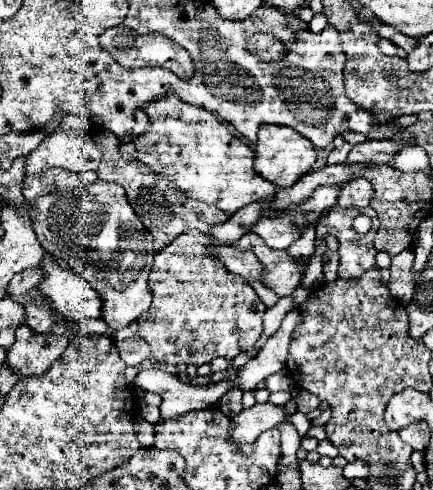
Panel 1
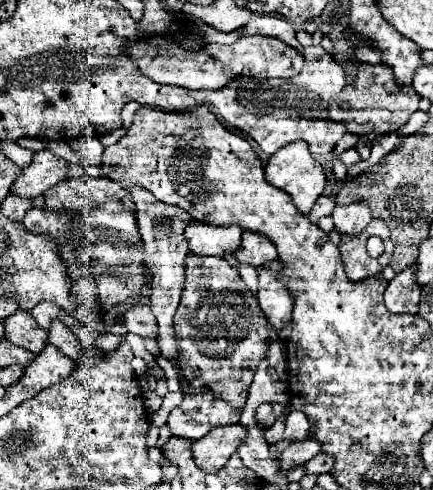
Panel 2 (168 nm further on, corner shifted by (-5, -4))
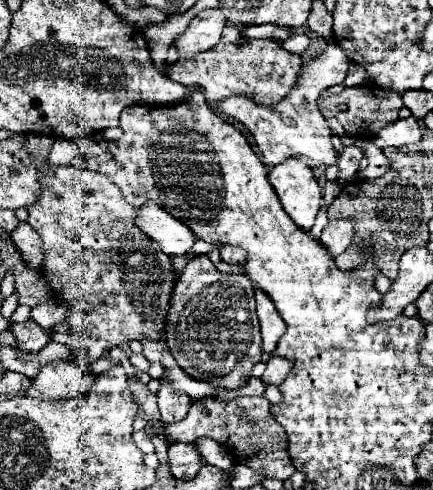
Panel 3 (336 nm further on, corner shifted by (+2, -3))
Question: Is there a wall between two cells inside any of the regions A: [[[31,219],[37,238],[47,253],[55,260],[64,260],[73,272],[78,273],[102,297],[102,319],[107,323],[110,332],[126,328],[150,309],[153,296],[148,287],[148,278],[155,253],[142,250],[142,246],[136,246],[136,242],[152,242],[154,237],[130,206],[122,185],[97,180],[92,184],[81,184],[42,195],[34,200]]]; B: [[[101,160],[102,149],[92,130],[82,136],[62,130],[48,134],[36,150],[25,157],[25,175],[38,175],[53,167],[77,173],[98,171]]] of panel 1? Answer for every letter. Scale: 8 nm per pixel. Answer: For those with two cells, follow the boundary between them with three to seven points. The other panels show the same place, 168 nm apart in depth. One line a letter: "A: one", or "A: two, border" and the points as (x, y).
A: one
B: one

